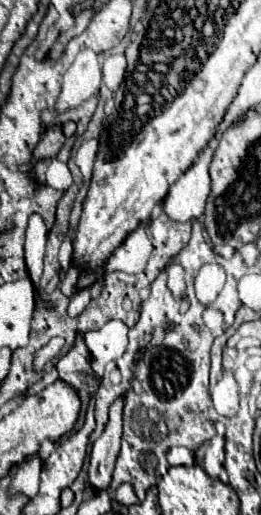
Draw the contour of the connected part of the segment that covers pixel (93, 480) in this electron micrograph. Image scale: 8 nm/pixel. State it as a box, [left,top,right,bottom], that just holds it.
[88,397,122,491]

